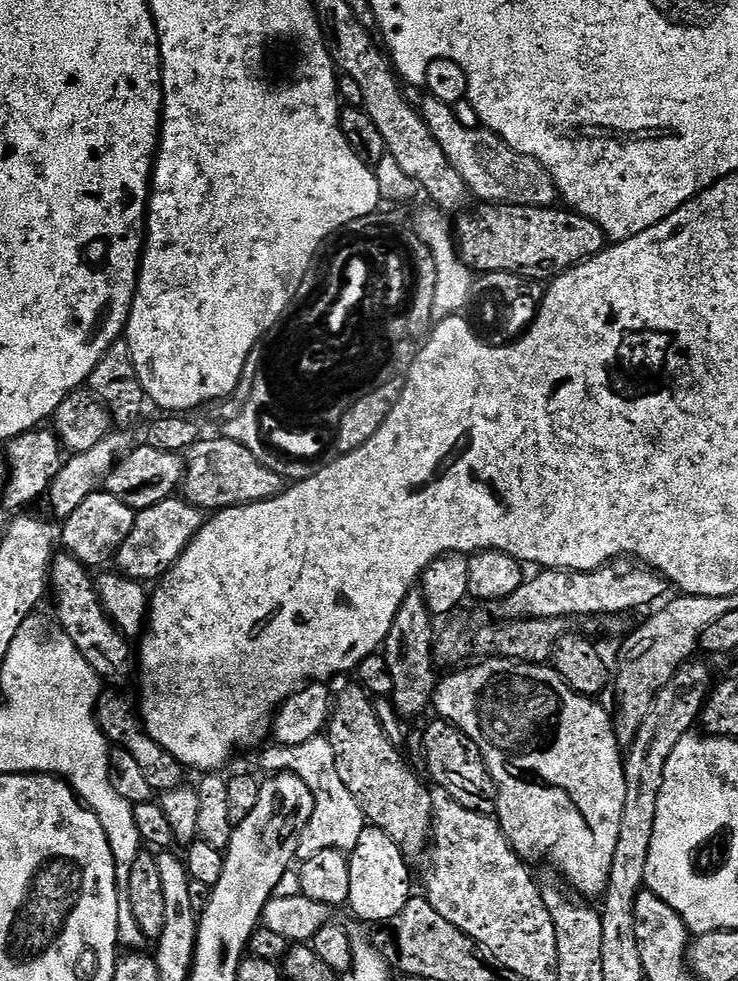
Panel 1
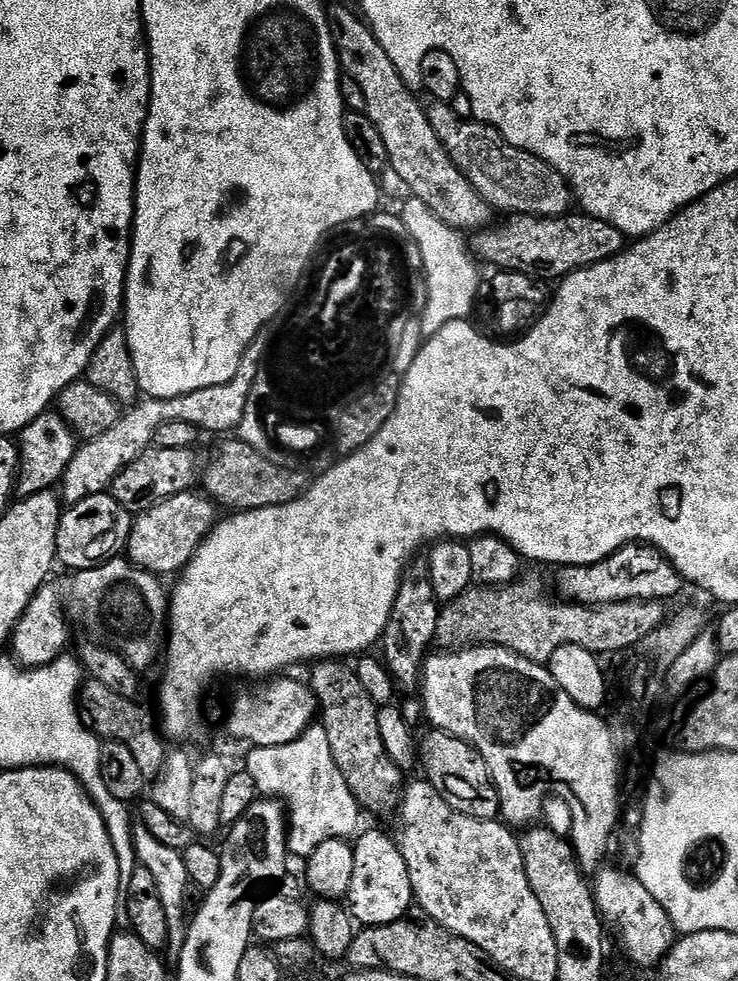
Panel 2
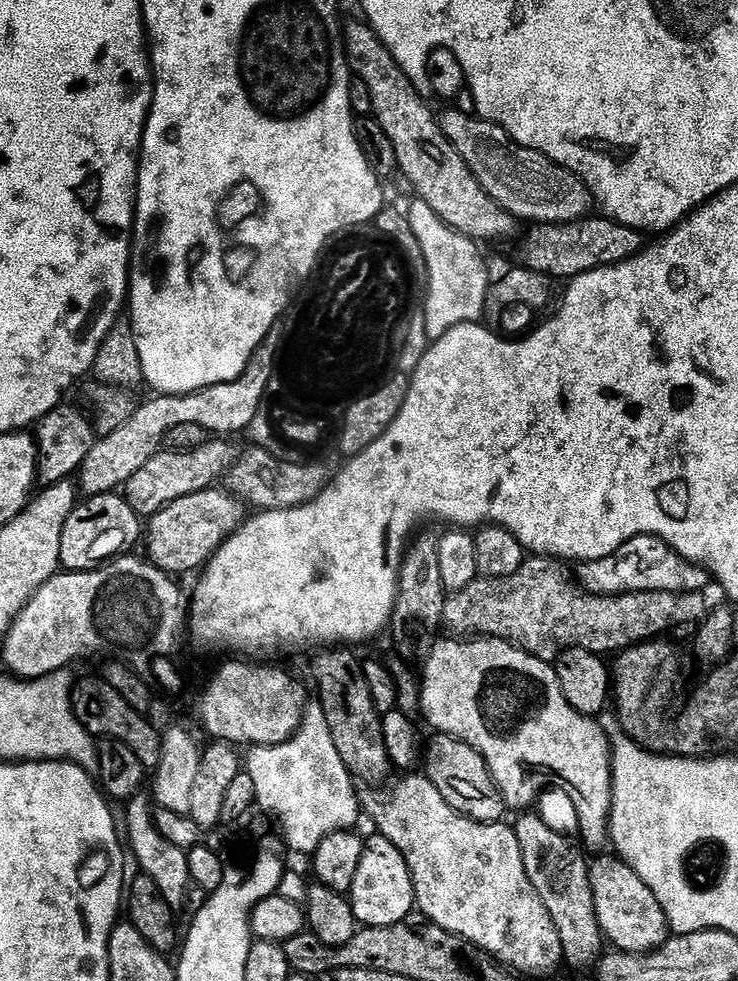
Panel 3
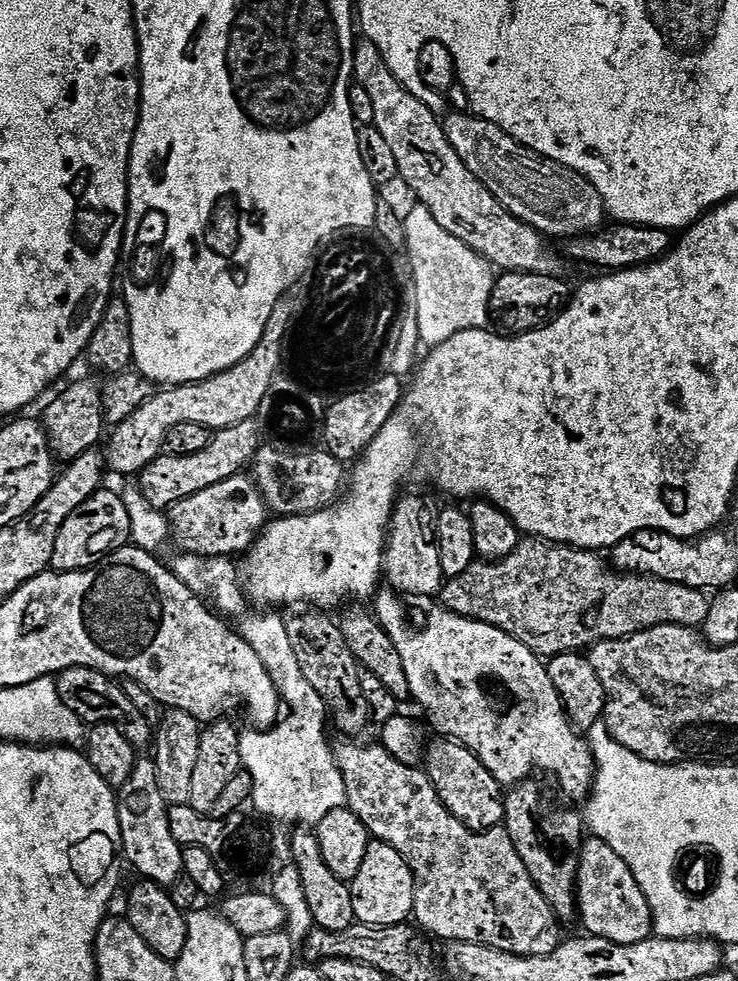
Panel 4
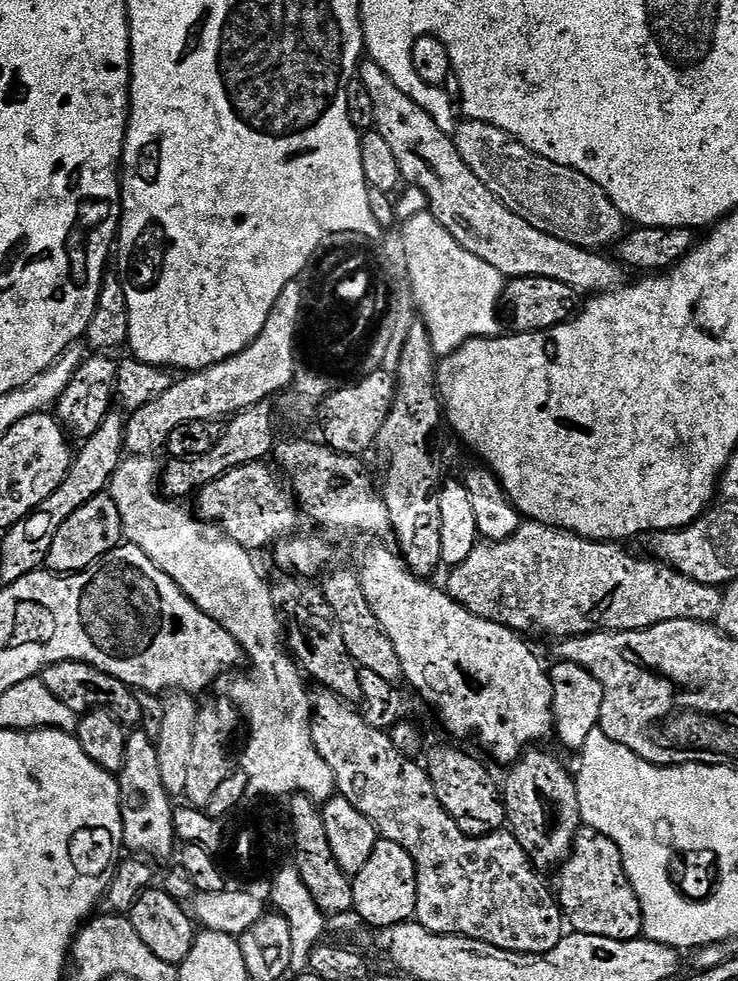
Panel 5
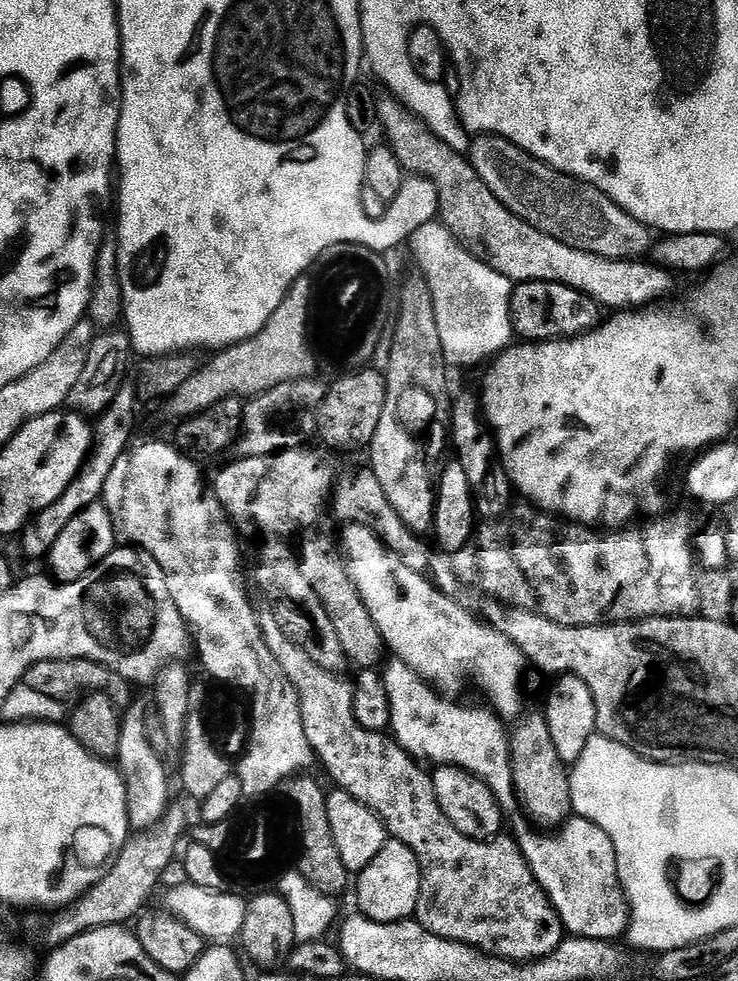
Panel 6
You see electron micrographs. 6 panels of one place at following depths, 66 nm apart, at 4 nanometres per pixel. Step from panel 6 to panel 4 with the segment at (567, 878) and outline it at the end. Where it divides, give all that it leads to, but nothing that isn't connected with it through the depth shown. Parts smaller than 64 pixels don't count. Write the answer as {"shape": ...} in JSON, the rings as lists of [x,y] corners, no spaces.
{"shape":[[[595,838],[585,839],[580,849],[576,906],[579,923],[584,923],[583,931],[587,935],[601,936],[615,944],[637,944],[653,935],[650,902],[642,894],[642,886],[638,886],[626,862],[606,842]]]}

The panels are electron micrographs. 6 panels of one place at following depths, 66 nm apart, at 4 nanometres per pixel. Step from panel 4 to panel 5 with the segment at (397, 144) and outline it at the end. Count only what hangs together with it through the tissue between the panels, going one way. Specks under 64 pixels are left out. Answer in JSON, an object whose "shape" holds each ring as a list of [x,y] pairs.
{"shape":[[[370,58],[365,59],[358,69],[358,78],[362,82],[362,86],[366,86],[371,100],[374,101],[374,118],[376,119],[374,131],[382,134],[382,138],[386,138],[390,151],[398,162],[401,177],[411,187],[422,190],[428,199],[430,213],[470,254],[482,258],[482,261],[490,266],[494,266],[494,269],[500,271],[505,278],[517,276],[554,278],[554,282],[562,282],[578,294],[615,292],[625,283],[625,269],[615,259],[607,260],[599,251],[579,248],[570,242],[562,242],[558,238],[530,226],[530,222],[518,218],[518,214],[514,214],[502,201],[494,198],[494,194],[490,194],[490,190],[486,190],[486,186],[482,186],[478,174],[474,174],[474,170],[470,170],[470,166],[466,166],[466,162],[462,162],[462,154],[458,154],[455,139],[440,130],[438,123],[434,122],[431,115],[418,106],[414,99],[398,90],[388,74],[382,70],[382,66],[378,66]]]}

